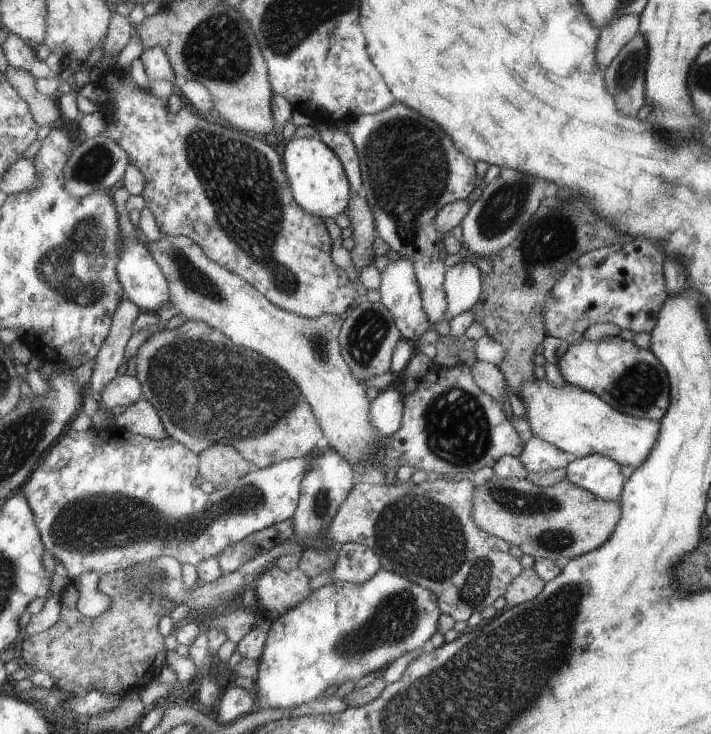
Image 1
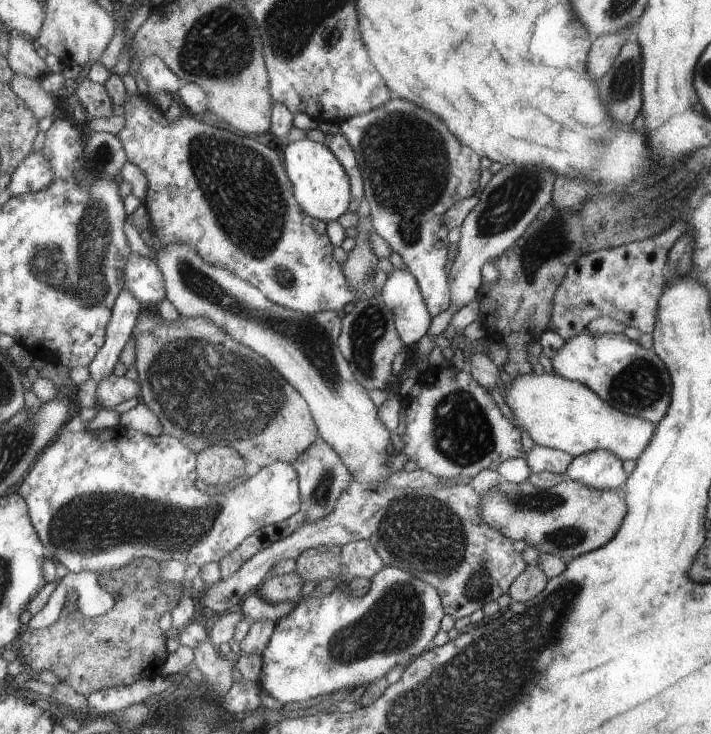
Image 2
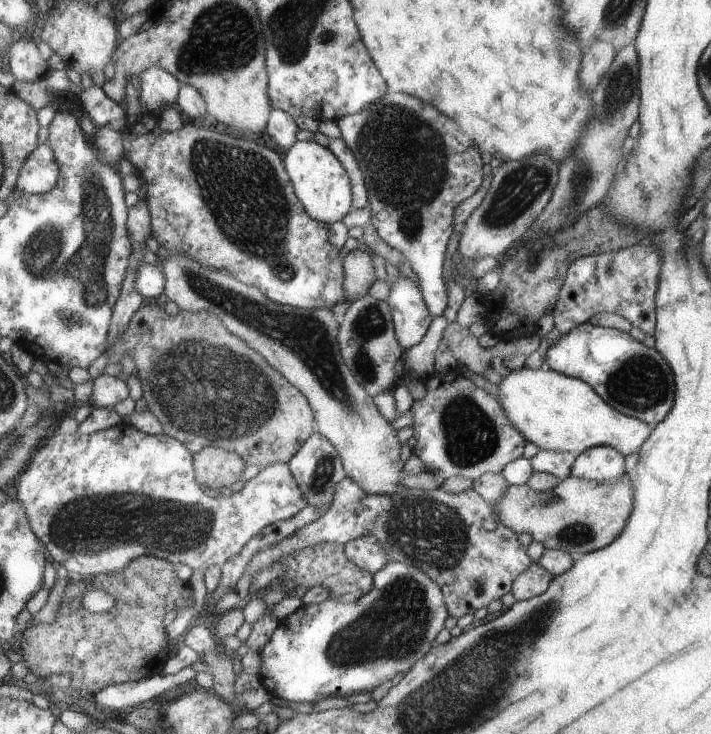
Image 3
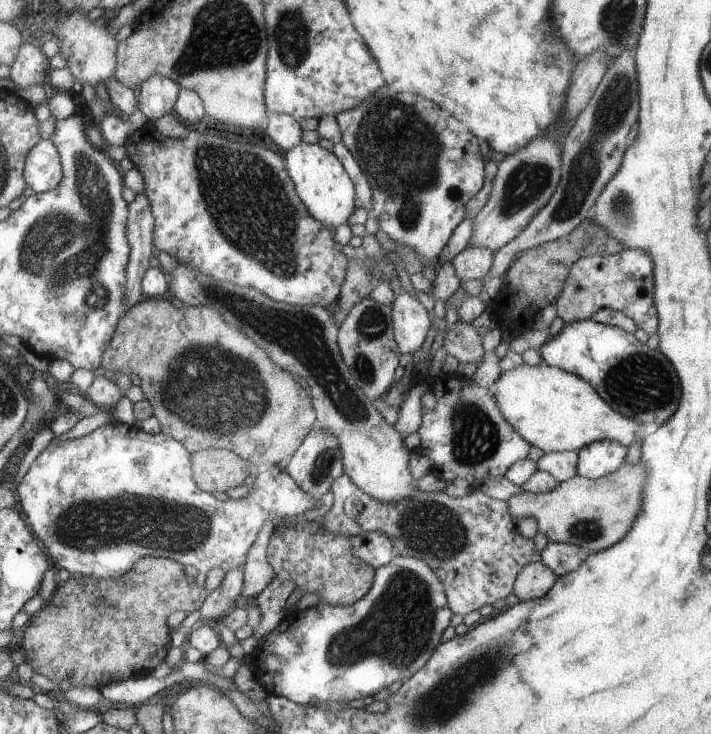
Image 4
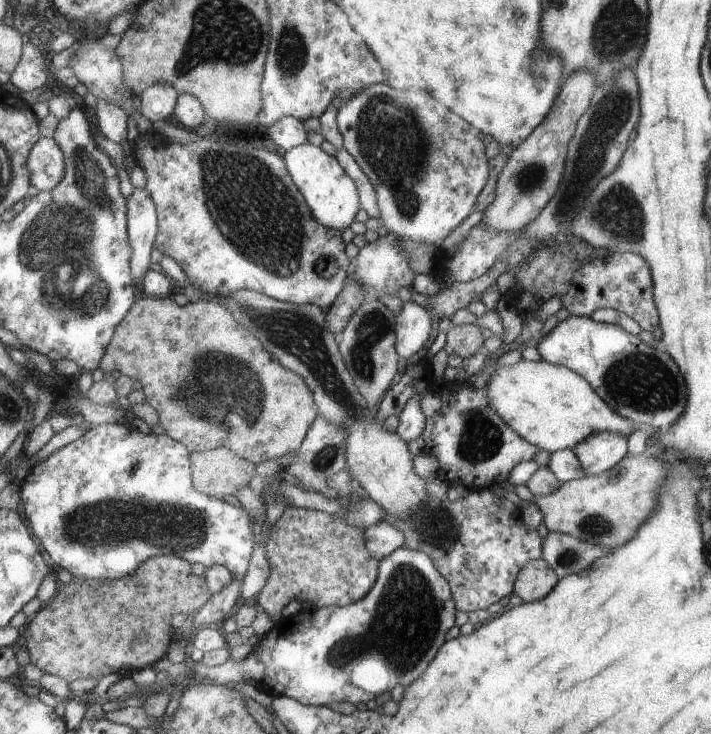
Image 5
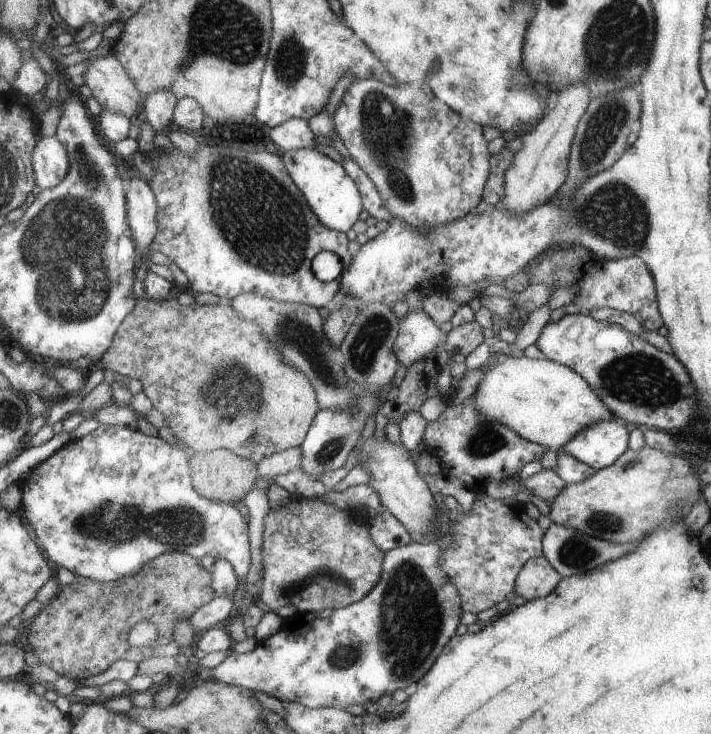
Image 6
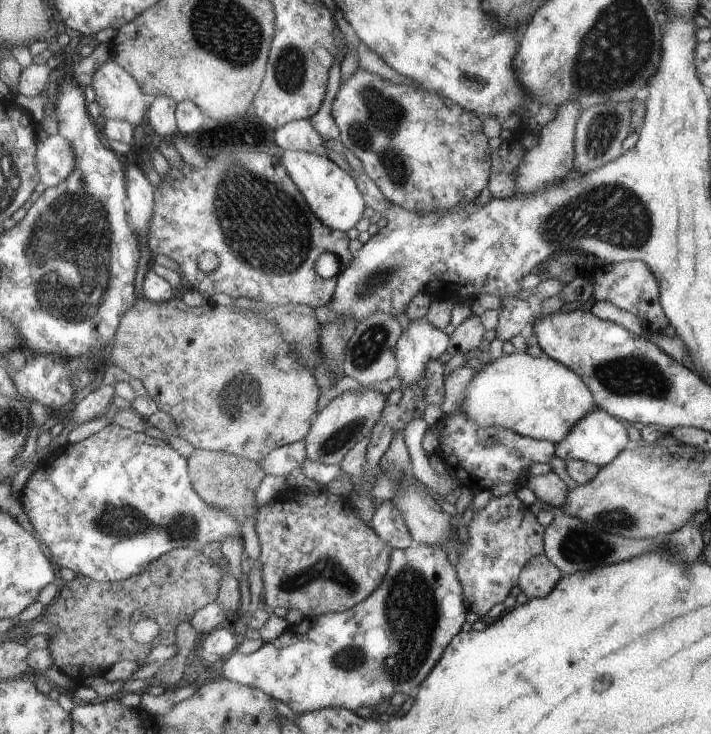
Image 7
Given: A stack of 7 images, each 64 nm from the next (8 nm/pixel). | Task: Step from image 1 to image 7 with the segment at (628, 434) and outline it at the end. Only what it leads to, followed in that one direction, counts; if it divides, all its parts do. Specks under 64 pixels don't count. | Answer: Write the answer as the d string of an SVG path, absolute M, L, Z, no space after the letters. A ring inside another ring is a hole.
M515 352L485 364L479 372L475 370L461 408L481 428L505 428L525 438L561 444L575 424L599 406L589 384L569 366L551 356L543 358Z

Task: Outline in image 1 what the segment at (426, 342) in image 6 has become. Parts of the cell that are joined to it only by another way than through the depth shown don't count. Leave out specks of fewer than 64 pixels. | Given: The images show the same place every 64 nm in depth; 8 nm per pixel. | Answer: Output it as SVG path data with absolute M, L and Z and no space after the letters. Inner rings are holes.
M401 256L399 262L391 262L385 272L383 272L383 282L381 282L381 302L393 312L393 318L397 320L397 328L403 334L403 340L409 340L413 344L421 344L419 338L427 332L433 330L435 322L429 318L429 312L425 310L425 300L421 294L421 284L415 272L415 266L411 260L405 260Z

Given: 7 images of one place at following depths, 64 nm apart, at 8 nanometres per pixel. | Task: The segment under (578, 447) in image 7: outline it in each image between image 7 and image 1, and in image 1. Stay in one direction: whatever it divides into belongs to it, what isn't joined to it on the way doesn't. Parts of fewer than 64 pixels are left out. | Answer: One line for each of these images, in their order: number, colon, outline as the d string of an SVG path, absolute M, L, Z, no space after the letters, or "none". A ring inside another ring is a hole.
1: M591 454L587 458L577 458L569 468L569 482L579 484L593 492L595 496L603 500L621 500L625 492L625 484L629 482L627 476L623 476L621 462L613 460L605 454Z
2: M597 450L575 458L565 476L609 492L623 488L631 478L631 474L623 468L623 462L625 460L613 450Z
3: M597 446L589 452L583 452L573 466L573 476L581 480L613 482L627 476L625 454L613 446Z
4: M599 440L579 450L577 472L581 478L597 480L617 472L627 458L627 446L613 440Z
5: M601 432L591 436L589 440L583 440L573 450L577 452L579 462L585 468L585 474L601 476L603 472L617 468L617 464L621 464L621 460L629 456L627 440L629 438L615 432Z
6: M619 418L597 422L577 434L567 446L557 450L557 454L575 456L599 472L613 466L629 452L629 432L631 426Z

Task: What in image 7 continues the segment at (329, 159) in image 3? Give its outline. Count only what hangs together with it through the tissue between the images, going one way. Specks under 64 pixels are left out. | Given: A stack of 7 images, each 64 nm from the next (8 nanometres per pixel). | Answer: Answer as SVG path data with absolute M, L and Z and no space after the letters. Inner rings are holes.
M285 150L285 154L281 156L281 162L293 176L297 188L301 188L301 194L313 208L313 214L317 214L329 228L333 228L337 232L349 232L351 228L357 226L357 222L363 220L369 204L367 204L355 176L349 174L347 170L343 170L335 160L323 158L317 154Z

